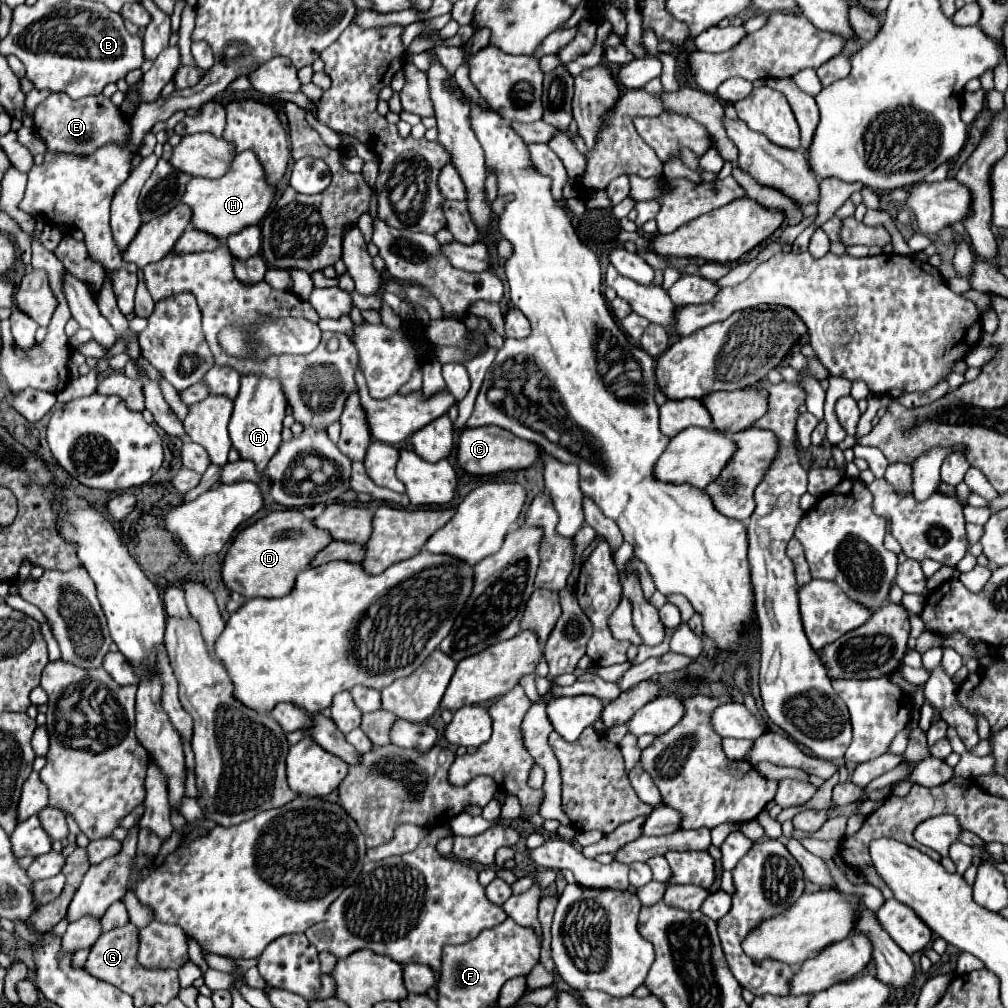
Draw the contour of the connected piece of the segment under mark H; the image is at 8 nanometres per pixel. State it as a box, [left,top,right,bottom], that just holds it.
[183,151,277,239]

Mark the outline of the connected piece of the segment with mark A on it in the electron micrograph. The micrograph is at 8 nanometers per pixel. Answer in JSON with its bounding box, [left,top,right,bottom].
[229,375,287,497]

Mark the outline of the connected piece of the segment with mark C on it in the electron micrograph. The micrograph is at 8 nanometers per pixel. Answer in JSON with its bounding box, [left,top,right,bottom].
[457,427,541,475]

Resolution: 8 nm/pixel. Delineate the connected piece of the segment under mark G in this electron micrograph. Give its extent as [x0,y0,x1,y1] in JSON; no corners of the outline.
[85,923,181,1005]

